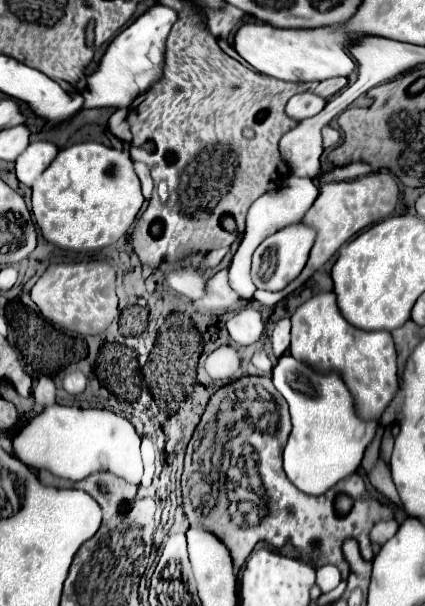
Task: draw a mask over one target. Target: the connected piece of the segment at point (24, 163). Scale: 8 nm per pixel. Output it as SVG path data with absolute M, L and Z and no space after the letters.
M48 141L30 143L28 149L16 159L18 181L30 187L34 179L52 163L56 153L58 153L58 147L54 143L48 143Z

